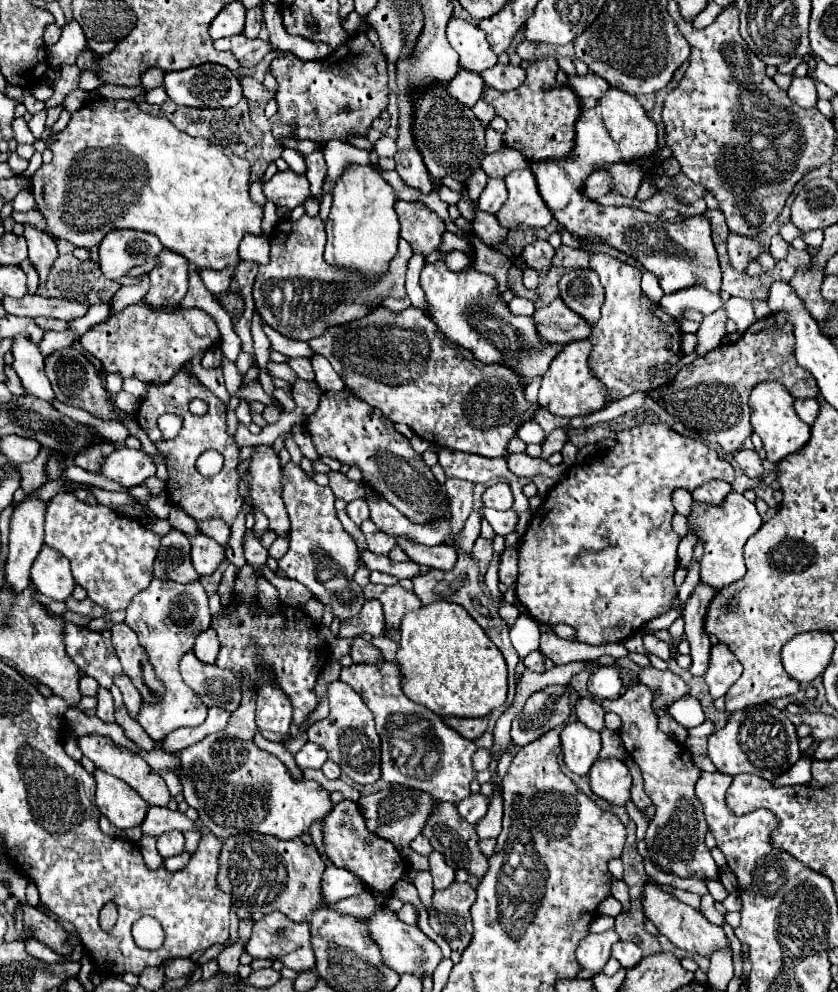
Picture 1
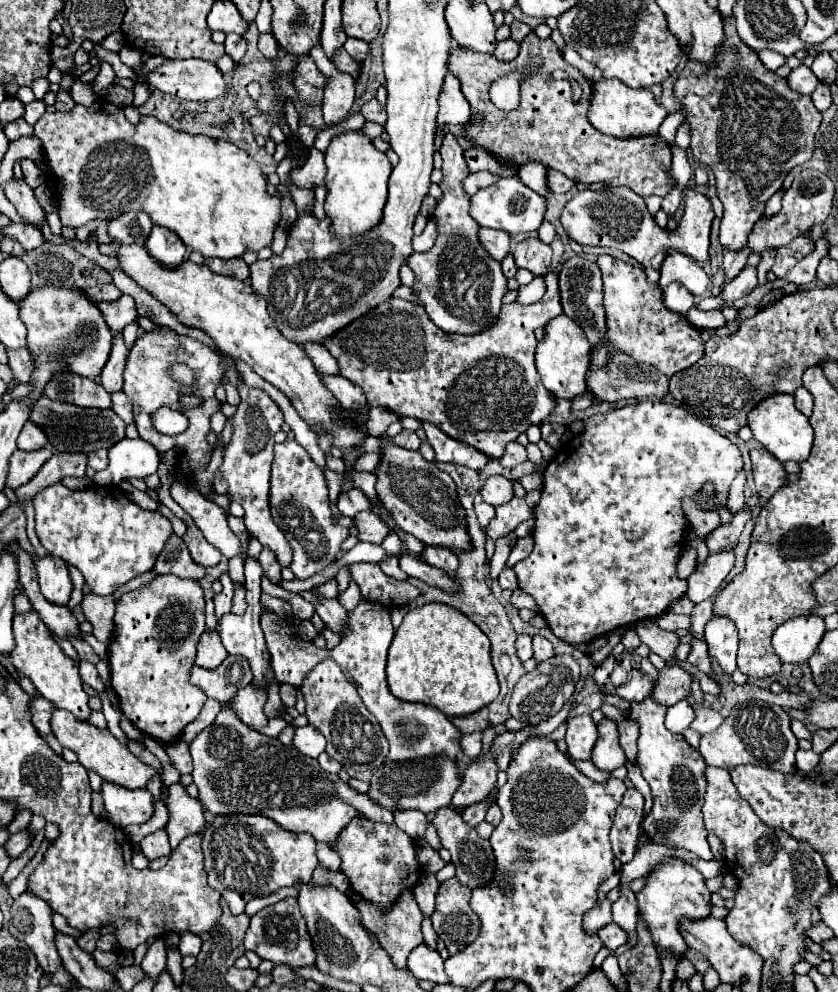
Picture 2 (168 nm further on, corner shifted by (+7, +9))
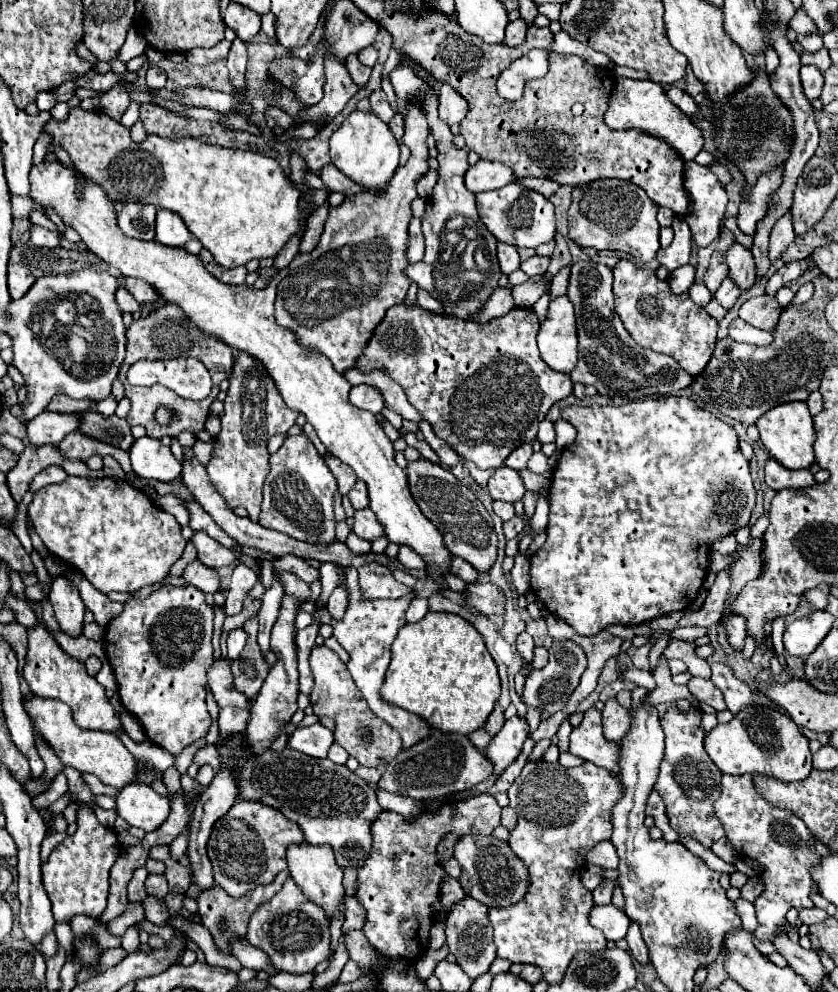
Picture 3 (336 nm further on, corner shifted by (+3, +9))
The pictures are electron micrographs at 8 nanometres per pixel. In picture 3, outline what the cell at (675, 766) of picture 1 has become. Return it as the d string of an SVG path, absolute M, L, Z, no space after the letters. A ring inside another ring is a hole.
M669 707L665 715L661 715L661 727L665 733L665 757L661 761L661 771L655 781L655 791L665 801L667 817L671 829L675 829L681 837L691 837L699 841L705 849L711 849L723 837L721 823L713 813L713 801L717 801L721 793L721 771L703 749L705 731L699 727L701 711L691 709L687 715L677 713L675 707Z

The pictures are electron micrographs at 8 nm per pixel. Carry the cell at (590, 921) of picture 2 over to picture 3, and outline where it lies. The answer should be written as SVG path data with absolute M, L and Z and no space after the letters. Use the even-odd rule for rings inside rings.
M605 879L605 883L599 885L593 891L593 903L595 905L609 905L611 903L611 895L613 895L613 887L615 887L615 881Z

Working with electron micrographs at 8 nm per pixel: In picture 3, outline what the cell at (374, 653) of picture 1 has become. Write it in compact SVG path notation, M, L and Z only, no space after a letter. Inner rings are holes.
M287 573L285 593L291 595L291 597L297 597L297 599L303 599L303 601L311 601L311 589L309 589L309 585L305 581L301 581L293 573Z

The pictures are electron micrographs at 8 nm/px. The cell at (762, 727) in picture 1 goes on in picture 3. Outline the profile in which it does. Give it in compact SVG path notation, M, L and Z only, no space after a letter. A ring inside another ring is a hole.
M747 705L729 723L719 723L705 735L705 751L711 761L729 775L765 773L781 781L801 781L811 773L811 751L805 735L793 719L773 707Z

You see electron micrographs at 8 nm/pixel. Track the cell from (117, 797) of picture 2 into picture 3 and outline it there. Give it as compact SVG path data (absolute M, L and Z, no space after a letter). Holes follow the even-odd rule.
M129 783L117 793L117 815L123 817L129 825L141 827L141 829L145 829L149 833L149 831L155 831L167 819L167 815L169 815L169 799L155 793L149 785Z

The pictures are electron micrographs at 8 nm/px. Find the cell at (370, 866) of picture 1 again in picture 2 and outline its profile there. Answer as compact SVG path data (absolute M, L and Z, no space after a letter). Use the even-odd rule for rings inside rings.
M357 817L343 829L335 849L343 861L341 871L347 875L351 889L383 911L391 909L399 895L405 889L413 889L423 875L421 869L417 873L419 861L415 841L397 825L373 823L369 819Z

